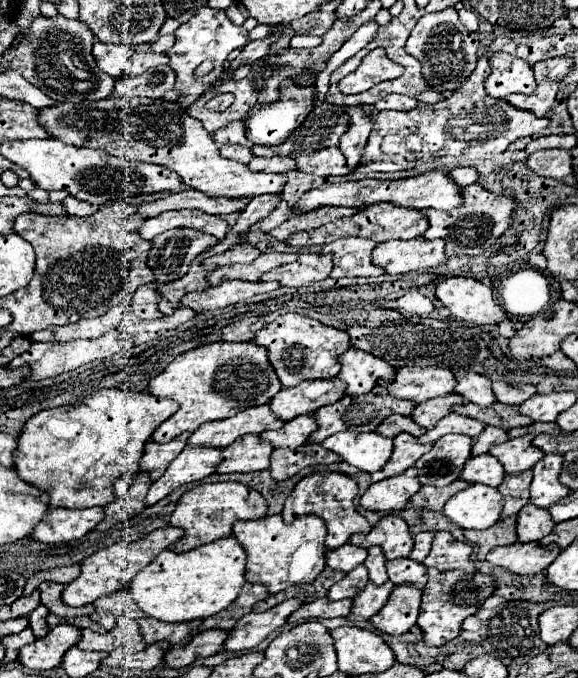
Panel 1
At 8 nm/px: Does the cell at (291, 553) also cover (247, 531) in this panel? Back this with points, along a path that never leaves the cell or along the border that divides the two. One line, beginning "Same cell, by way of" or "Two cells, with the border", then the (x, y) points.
Same cell, by way of (275, 545)

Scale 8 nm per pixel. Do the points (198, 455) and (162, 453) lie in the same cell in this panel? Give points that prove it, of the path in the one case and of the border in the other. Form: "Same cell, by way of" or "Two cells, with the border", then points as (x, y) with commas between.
Two cells, with the border (153, 481), (159, 480), (162, 477), (166, 468), (172, 464), (188, 444)

